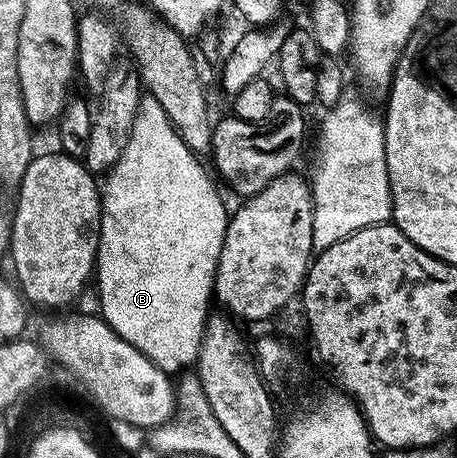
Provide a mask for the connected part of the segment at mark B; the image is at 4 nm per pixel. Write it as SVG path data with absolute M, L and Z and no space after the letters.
M143 130L136 131L123 158L101 188L103 225L97 261L99 300L103 303L101 316L118 336L141 350L141 354L150 358L160 370L179 374L199 363L199 351L203 349L203 335L215 295L215 275L227 237L229 208L227 212L211 181L212 173L209 168L207 173L203 165L206 163L194 156L177 135L147 140Z

